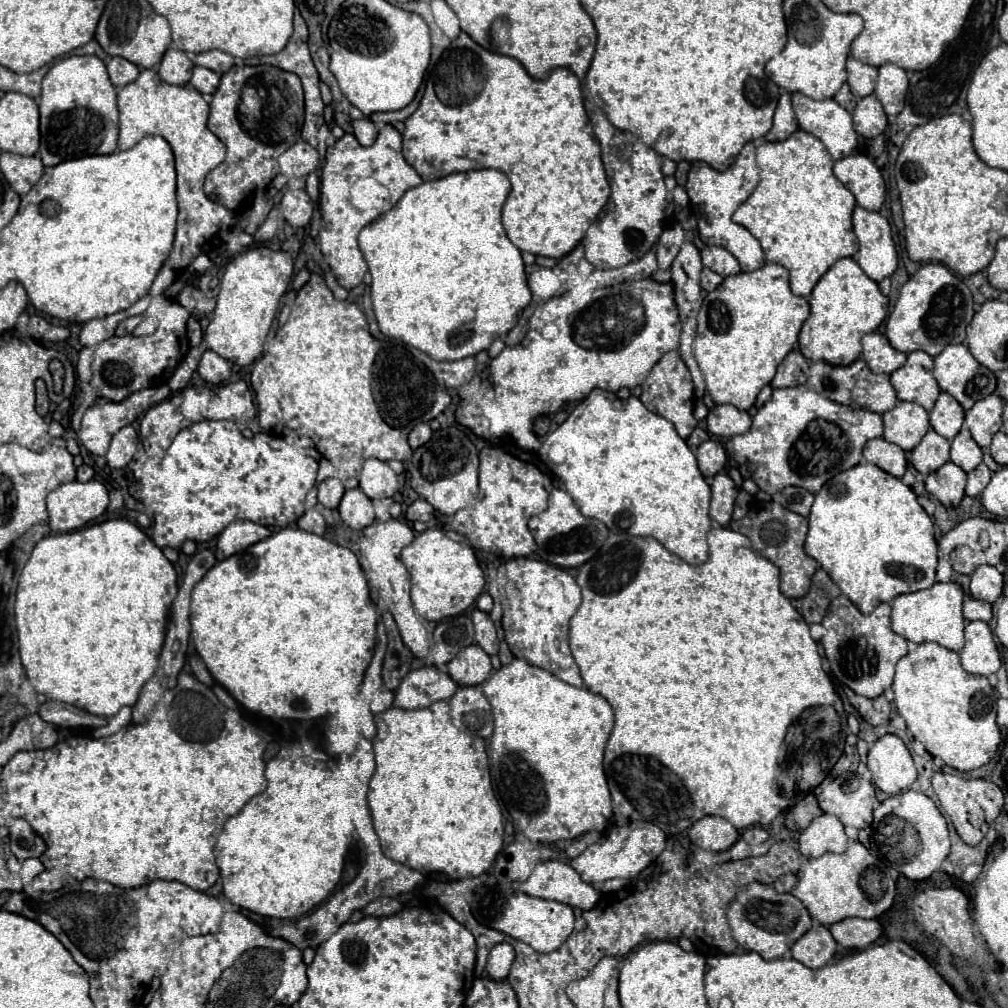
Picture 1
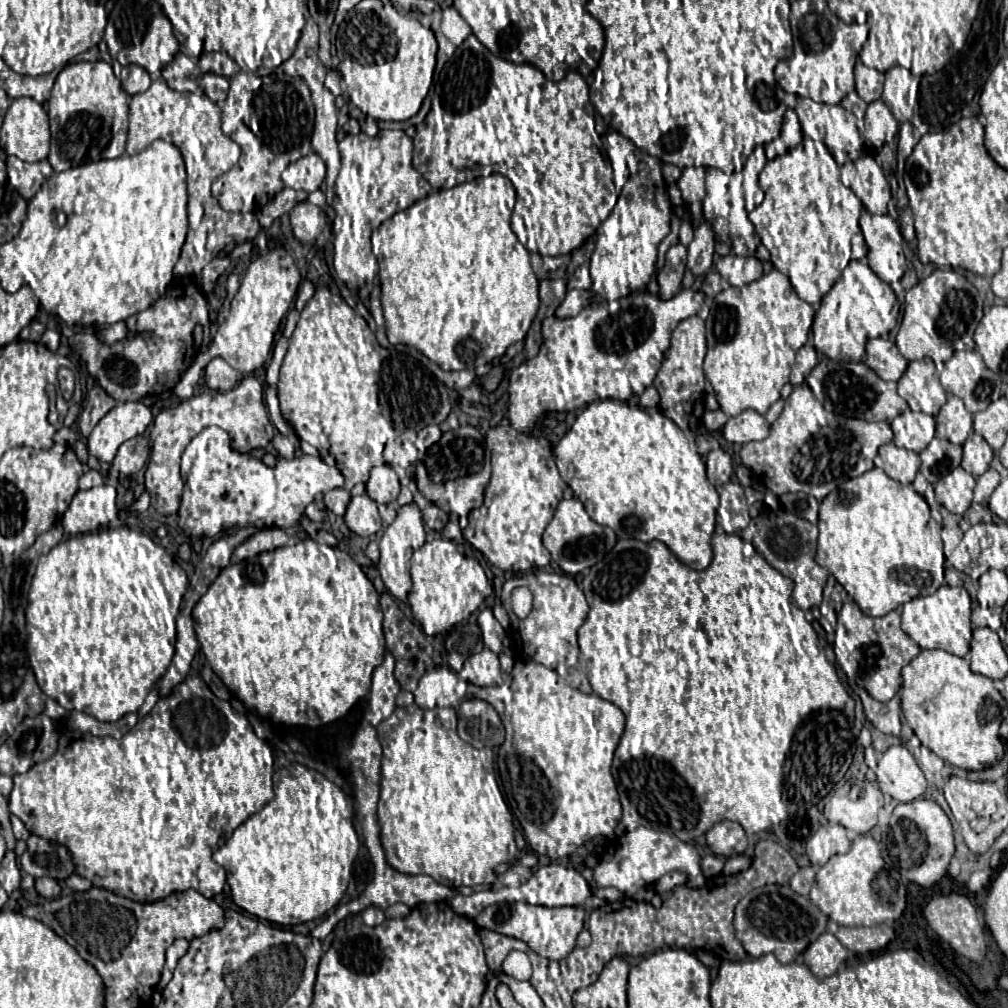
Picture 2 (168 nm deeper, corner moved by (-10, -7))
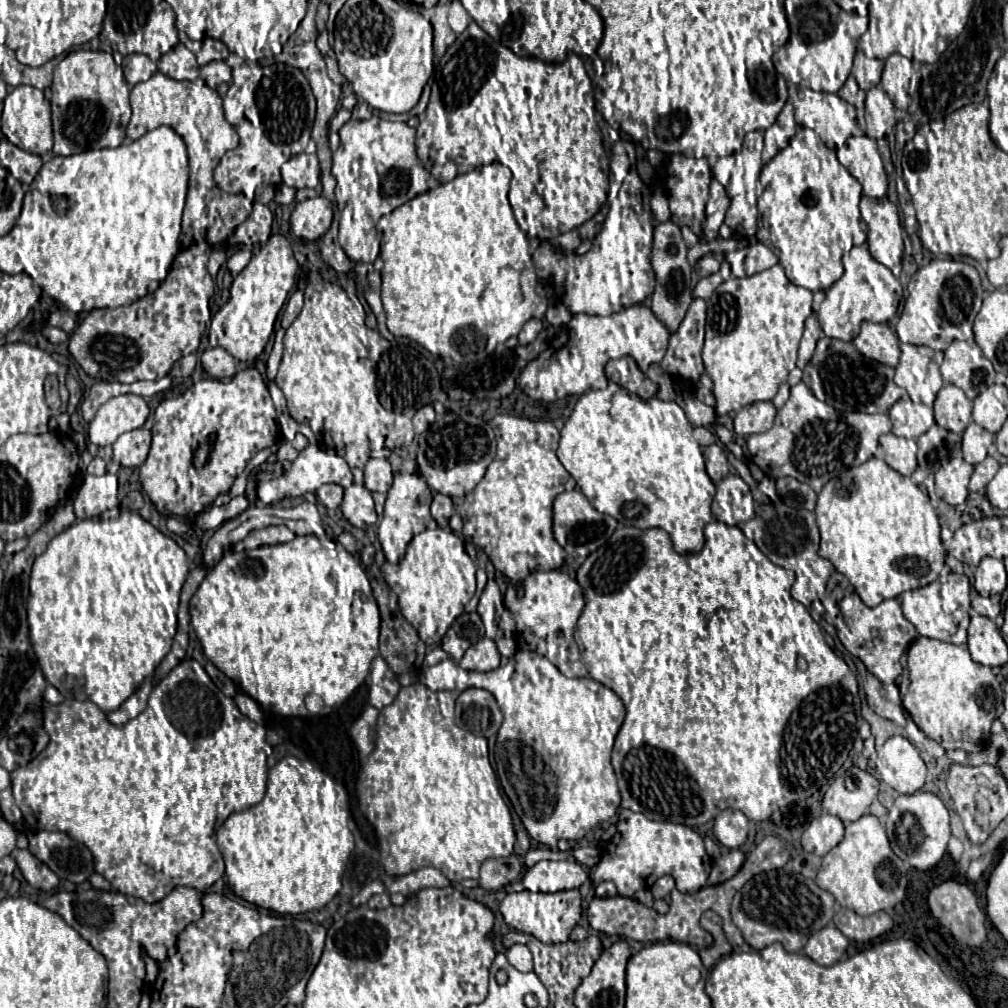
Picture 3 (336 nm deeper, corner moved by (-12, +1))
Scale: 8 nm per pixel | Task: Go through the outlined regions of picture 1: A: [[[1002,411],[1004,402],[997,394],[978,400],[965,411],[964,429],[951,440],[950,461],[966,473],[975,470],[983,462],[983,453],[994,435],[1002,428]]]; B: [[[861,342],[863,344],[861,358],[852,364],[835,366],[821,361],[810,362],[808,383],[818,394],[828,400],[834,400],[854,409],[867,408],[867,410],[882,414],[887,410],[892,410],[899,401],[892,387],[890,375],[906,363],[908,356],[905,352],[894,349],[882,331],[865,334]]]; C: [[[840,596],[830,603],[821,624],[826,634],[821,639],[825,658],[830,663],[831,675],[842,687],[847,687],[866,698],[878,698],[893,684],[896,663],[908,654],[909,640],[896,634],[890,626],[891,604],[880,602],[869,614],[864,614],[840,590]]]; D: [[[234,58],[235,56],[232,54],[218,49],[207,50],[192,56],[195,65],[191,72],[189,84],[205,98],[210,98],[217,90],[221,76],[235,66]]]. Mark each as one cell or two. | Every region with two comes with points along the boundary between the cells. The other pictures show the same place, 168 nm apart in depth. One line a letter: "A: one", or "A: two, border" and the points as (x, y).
A: two, border (964, 428), (973, 439), (984, 450)
B: two, border (861, 358), (873, 371), (889, 375)
C: one
D: two, border (195, 65), (209, 67), (220, 76)

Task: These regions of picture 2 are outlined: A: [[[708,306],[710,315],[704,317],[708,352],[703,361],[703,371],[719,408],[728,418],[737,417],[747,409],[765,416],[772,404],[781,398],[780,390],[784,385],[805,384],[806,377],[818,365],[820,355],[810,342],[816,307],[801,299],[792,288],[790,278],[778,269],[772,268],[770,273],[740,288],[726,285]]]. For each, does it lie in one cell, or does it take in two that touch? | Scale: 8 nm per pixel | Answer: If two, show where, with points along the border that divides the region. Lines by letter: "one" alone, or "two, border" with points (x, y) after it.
A: two, border (809, 342), (806, 342), (795, 354), (795, 362), (788, 378), (789, 382)

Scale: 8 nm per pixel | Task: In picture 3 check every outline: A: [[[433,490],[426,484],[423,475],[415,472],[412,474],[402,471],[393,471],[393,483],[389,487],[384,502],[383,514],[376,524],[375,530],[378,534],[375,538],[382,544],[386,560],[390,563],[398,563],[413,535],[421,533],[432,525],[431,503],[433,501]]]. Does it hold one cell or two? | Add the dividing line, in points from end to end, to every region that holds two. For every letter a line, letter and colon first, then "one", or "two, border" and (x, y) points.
A: one

